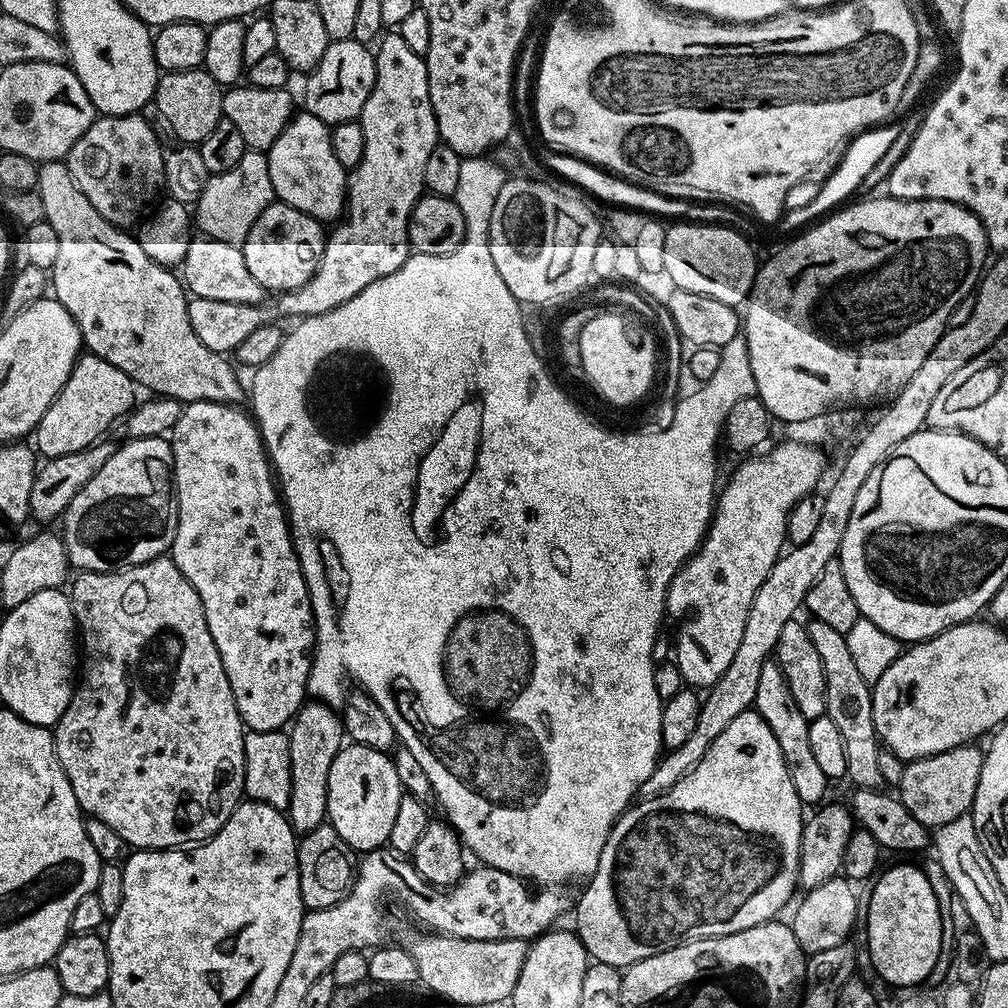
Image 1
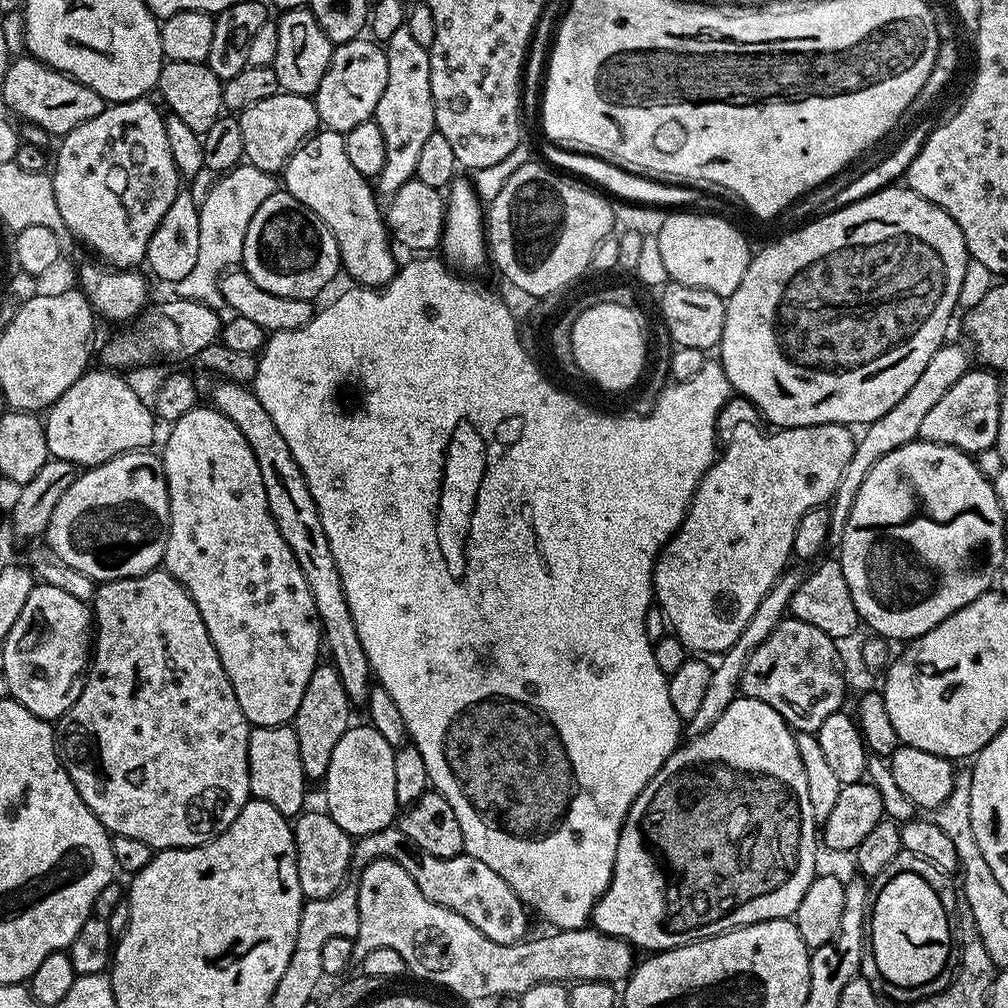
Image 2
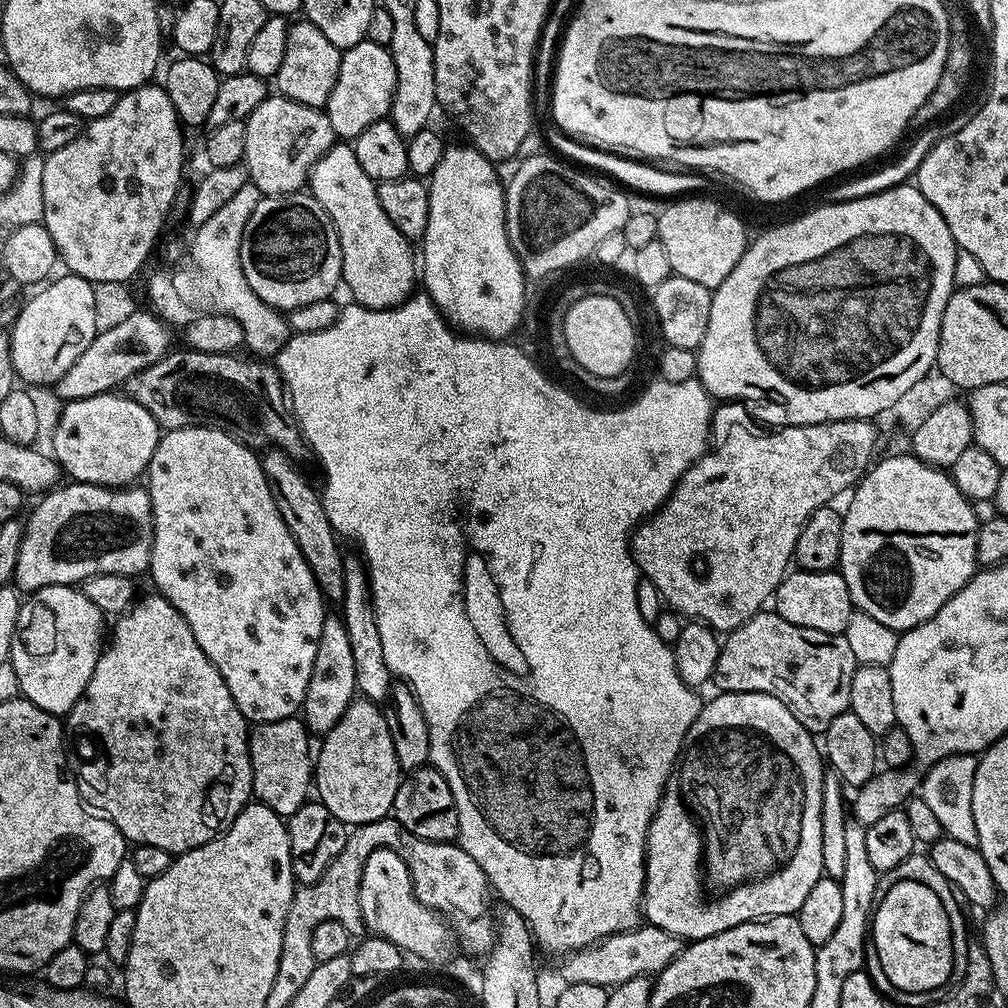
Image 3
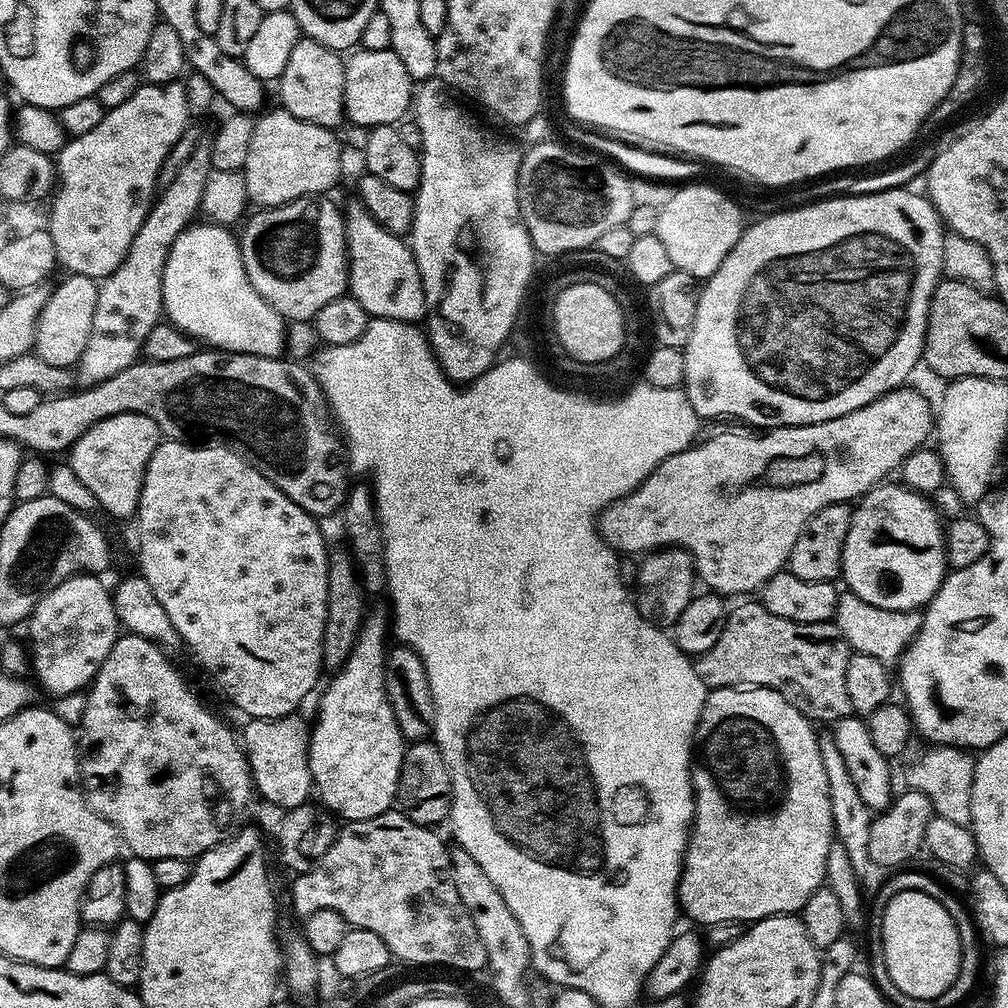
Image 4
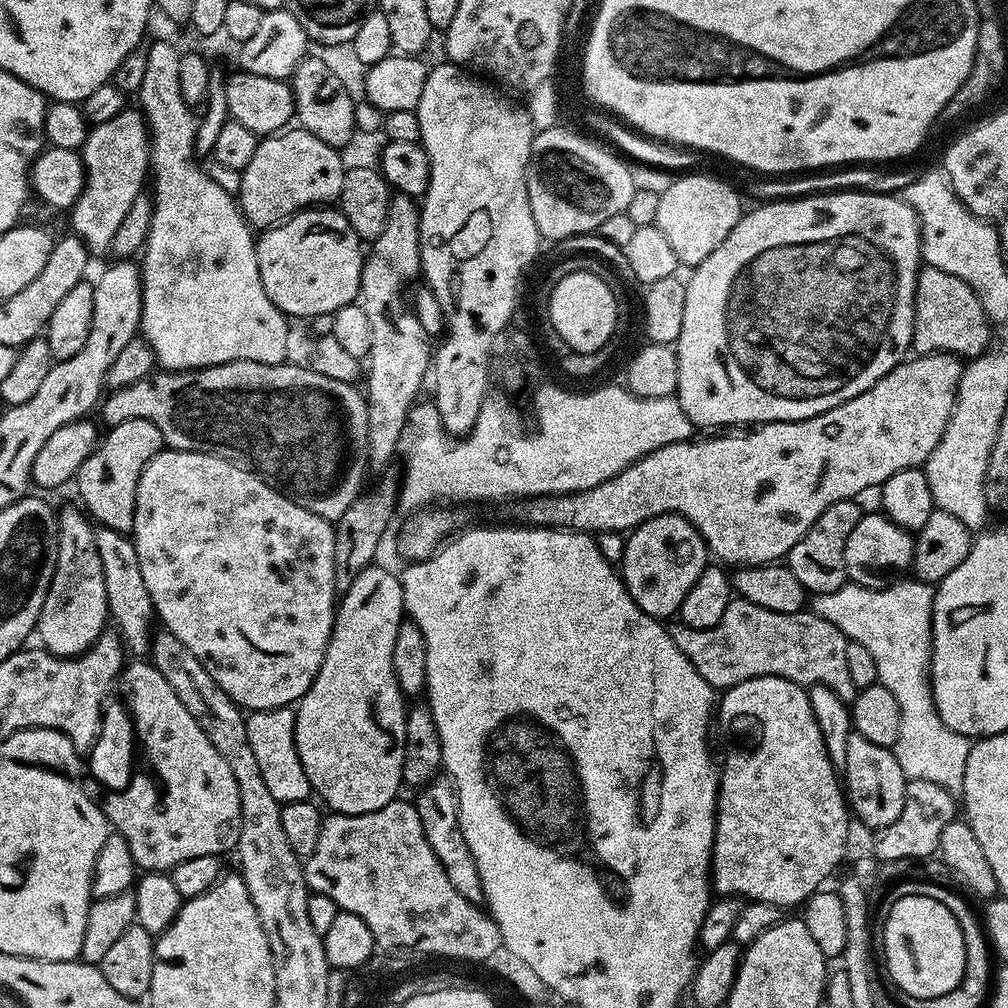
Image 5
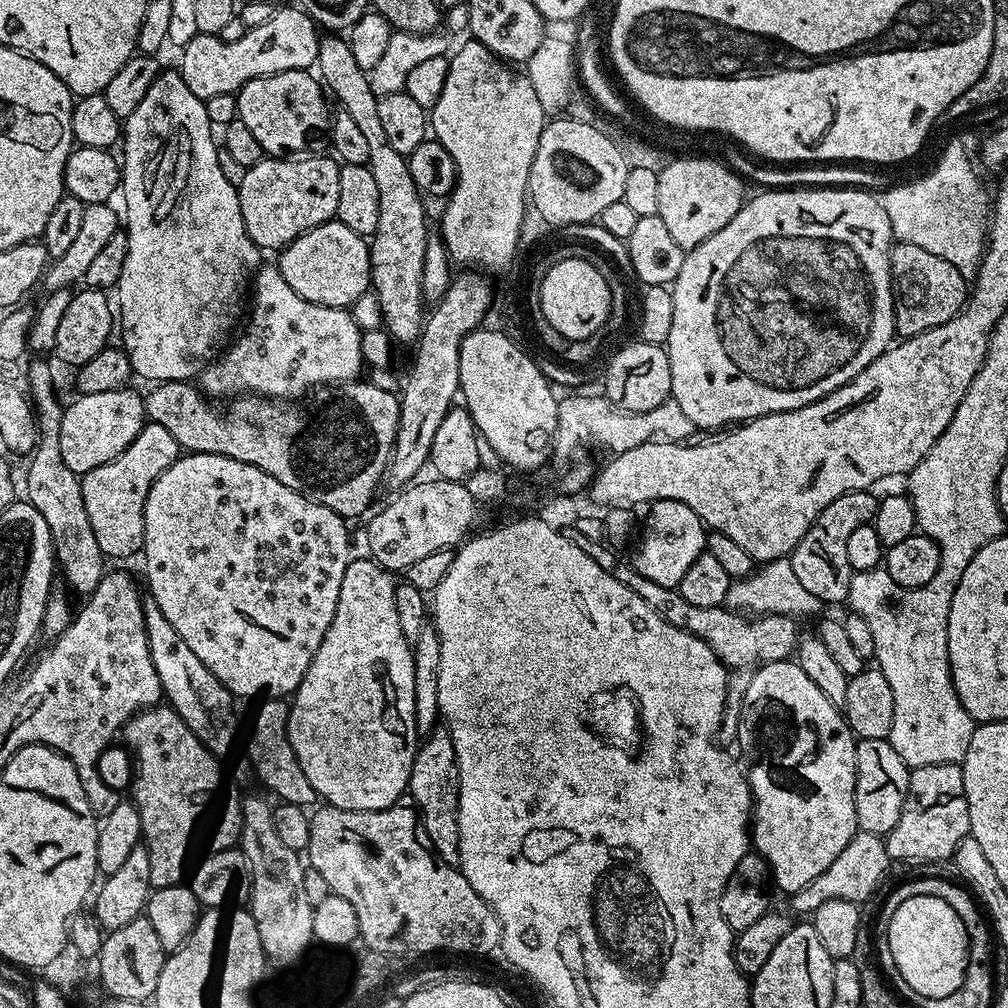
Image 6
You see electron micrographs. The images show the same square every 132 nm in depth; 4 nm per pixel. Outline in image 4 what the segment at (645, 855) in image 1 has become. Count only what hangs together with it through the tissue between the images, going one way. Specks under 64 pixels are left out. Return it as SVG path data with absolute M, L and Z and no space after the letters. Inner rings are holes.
M714 688L709 691L700 721L696 727L695 743L708 744L699 749L698 758L692 762L692 794L696 798L696 809L692 812L692 827L688 833L688 849L684 852L684 869L680 871L680 885L676 891L678 908L693 920L696 926L707 926L718 922L755 922L767 916L783 916L799 913L804 907L806 898L815 888L824 884L826 858L830 854L830 846L834 843L832 831L832 811L830 810L830 794L826 786L826 770L822 766L822 754L818 750L818 732L815 732L813 721L797 710L782 694L769 688ZM756 748L764 752L772 752L768 764L760 756L756 756ZM772 775L780 780L780 797L776 800L776 808L764 812L764 776Z

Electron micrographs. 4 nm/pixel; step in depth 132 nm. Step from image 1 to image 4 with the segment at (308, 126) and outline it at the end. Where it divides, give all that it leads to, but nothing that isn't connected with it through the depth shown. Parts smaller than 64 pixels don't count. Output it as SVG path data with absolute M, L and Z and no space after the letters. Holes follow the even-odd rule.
M353 202L349 208L343 209L344 237L348 240L348 286L350 294L366 310L369 317L378 320L397 320L403 324L416 324L428 315L424 283L420 271L412 257L412 249L401 237L390 234L364 209L364 205Z

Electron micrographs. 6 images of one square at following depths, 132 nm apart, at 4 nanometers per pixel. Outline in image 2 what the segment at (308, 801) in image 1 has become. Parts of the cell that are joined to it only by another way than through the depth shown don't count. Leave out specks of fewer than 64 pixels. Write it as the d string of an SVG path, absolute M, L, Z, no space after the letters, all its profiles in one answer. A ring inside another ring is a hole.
M317 663L314 674L310 674L310 682L306 682L306 694L302 694L302 706L298 706L294 721L298 754L302 758L304 775L309 781L323 781L330 766L330 757L334 755L334 746L338 746L338 738L342 738L342 734L346 734L346 730L350 727L348 709L350 709L348 696L334 664Z

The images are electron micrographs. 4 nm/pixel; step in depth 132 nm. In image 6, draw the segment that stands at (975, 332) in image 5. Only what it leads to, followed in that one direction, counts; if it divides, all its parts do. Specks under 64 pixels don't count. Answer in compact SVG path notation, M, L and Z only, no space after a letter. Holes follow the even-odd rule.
M903 242L893 243L890 254L890 278L892 279L892 301L896 315L896 336L907 338L917 336L942 322L950 322L964 309L964 302L970 295L970 284L965 276L958 274L950 262Z

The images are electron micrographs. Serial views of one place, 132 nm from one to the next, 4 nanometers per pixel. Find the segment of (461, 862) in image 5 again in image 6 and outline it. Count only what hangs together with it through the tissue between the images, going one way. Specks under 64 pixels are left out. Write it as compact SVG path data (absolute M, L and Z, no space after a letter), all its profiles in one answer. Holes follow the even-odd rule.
M436 726L419 741L416 757L410 770L407 795L412 796L411 803L419 812L422 826L426 830L426 834L430 834L430 842L436 853L448 864L459 865L460 771L456 761L454 738L448 733L447 727Z

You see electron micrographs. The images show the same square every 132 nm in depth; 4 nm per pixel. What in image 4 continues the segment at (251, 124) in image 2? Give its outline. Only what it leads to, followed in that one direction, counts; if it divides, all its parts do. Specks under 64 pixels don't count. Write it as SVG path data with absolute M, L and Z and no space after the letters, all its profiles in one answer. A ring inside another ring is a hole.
M273 108L273 112L265 111L255 117L250 155L242 169L249 201L260 208L277 208L303 196L331 193L331 188L340 180L337 133L330 128L302 122L302 118L294 118L294 114L285 108Z

